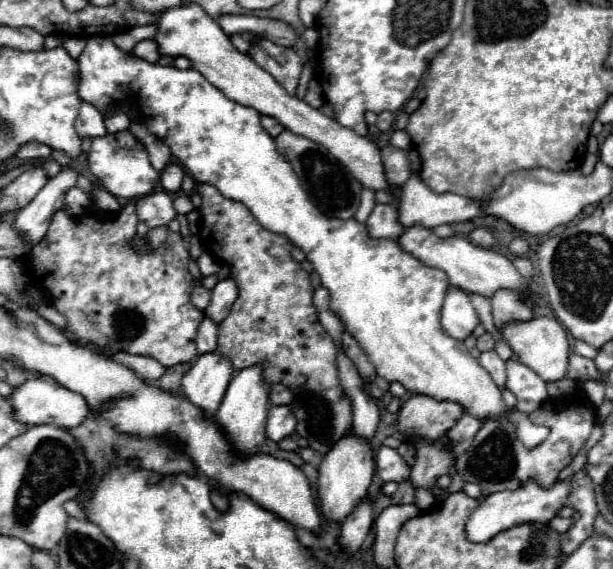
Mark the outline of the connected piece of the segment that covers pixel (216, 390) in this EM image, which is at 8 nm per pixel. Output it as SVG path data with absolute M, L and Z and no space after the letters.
M217 353L199 355L181 379L181 397L199 407L205 419L211 419L221 405L223 391L227 389L231 377L233 367L229 359Z

